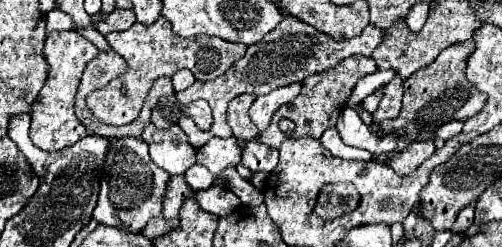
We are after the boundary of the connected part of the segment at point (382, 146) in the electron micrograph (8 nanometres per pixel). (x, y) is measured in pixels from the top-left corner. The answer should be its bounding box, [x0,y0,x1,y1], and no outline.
[336,108,398,156]

